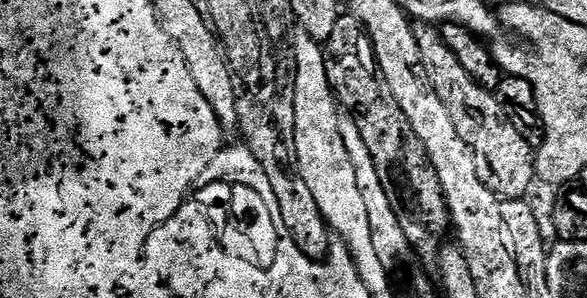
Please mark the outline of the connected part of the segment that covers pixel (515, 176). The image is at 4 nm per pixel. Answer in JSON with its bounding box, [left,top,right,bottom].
[412,20,537,199]

